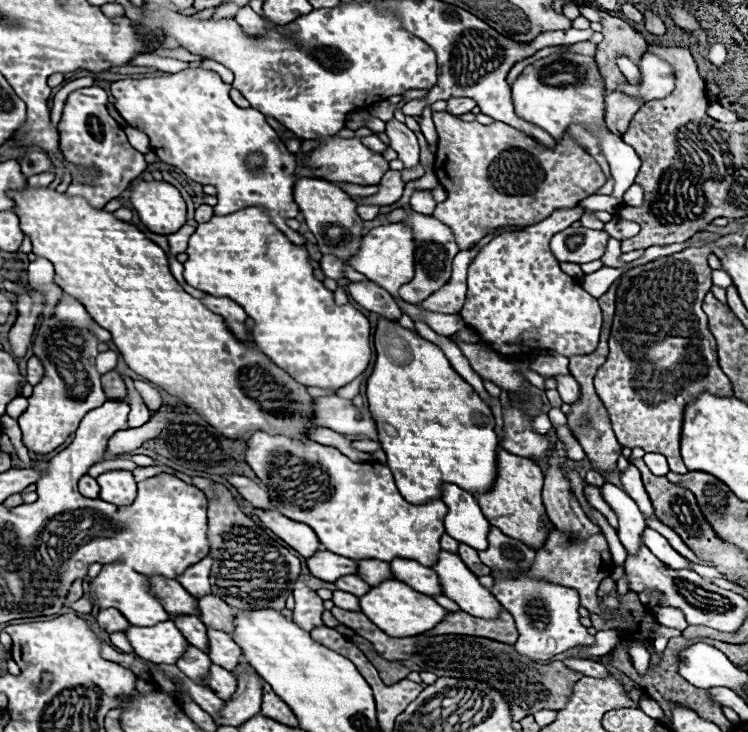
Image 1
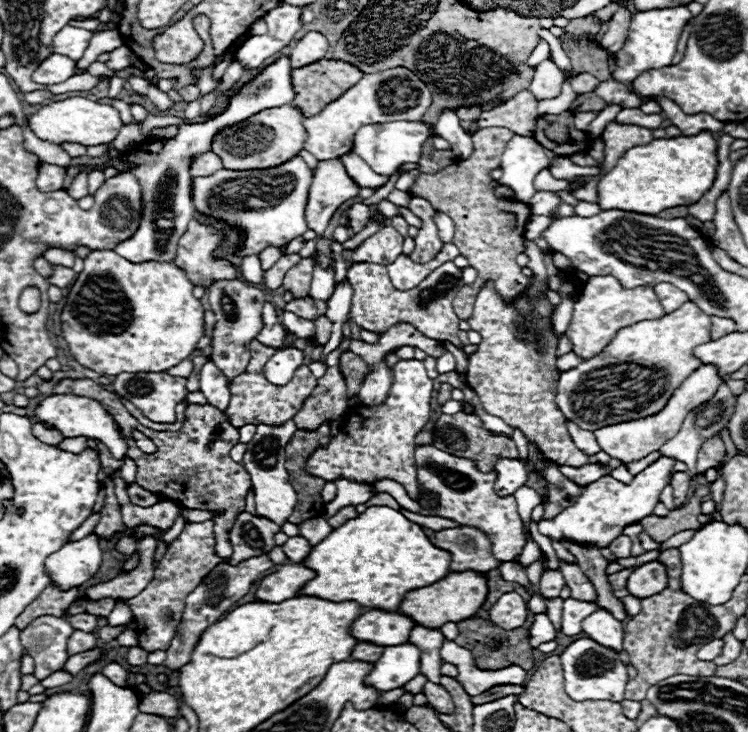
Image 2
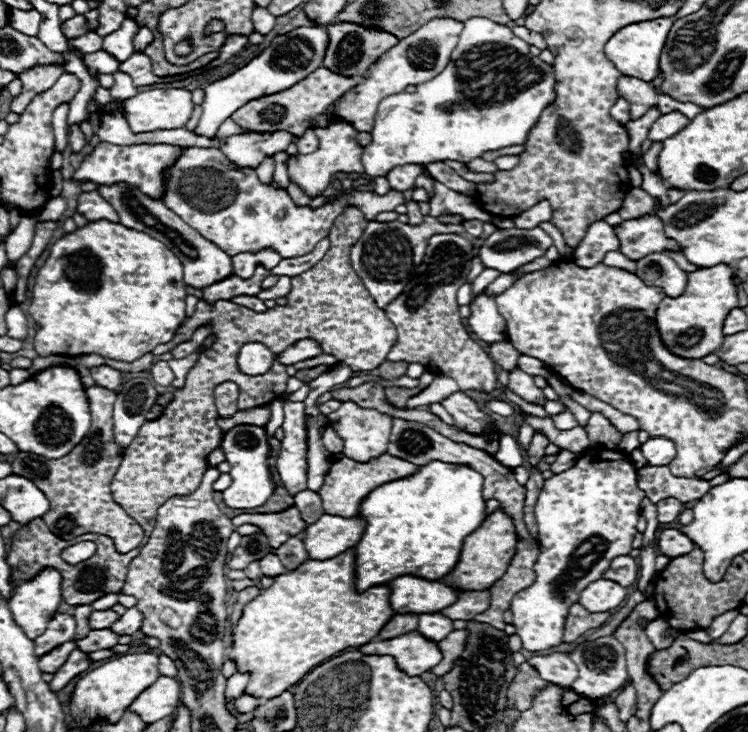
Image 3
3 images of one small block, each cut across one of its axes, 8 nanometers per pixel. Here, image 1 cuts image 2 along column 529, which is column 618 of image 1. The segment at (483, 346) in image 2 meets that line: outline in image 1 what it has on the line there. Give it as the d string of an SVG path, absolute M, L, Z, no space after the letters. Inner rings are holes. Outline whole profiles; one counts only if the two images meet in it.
M608 238L608 244L606 244L606 250L604 250L604 256L600 258L606 266L614 266L614 268L620 268L622 264L618 262L618 256L620 256L620 240L616 238ZM710 246L686 248L620 276L610 352L594 376L596 394L606 406L618 442L624 448L638 446L664 454L670 470L678 474L688 472L678 450L684 408L700 392L732 396L732 384L718 366L714 338L702 312L702 300L712 288L708 254Z

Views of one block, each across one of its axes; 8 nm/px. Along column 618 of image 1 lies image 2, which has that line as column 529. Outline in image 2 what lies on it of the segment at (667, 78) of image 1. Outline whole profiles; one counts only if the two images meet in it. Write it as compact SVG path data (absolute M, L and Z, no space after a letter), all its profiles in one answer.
M544 60L532 78L532 84L528 86L528 92L532 92L532 96L538 98L556 98L560 94L560 86L562 86L562 74L556 68L554 62Z

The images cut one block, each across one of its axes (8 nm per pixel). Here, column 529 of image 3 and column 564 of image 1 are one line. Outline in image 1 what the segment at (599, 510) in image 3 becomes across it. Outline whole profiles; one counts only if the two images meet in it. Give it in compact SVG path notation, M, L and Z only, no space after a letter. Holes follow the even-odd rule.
M492 570L492 576L496 580L492 586L492 592L502 602L502 606L514 616L520 632L520 638L514 644L516 652L530 660L550 660L552 656L564 650L570 650L576 646L590 646L594 642L594 636L590 636L586 628L580 624L578 592L558 584L530 580L530 578L524 578L524 574L526 572ZM496 574L504 574L506 578L496 578Z

